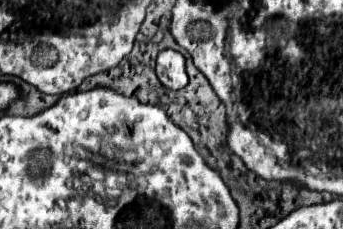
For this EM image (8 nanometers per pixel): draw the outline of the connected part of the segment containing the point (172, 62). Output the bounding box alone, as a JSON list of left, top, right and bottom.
[156,49,188,89]

